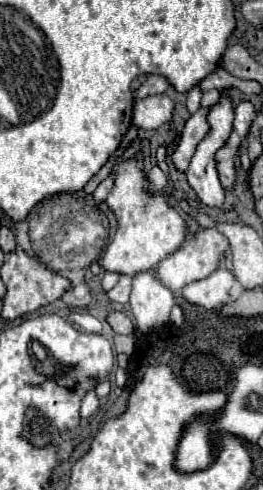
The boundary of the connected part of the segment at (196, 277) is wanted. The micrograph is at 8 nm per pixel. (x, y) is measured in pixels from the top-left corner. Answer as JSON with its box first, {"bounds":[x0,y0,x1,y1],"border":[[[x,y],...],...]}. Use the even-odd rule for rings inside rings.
{"bounds":[154,227,228,291],"border":[[[214,227],[204,229],[204,231],[196,233],[190,241],[186,241],[178,251],[174,251],[164,261],[160,261],[154,275],[164,287],[168,287],[170,291],[178,291],[188,283],[194,283],[194,281],[200,281],[200,279],[212,275],[212,271],[216,271],[216,267],[224,259],[226,251],[228,251],[228,239],[224,239],[224,235],[218,229],[214,229]]]}

